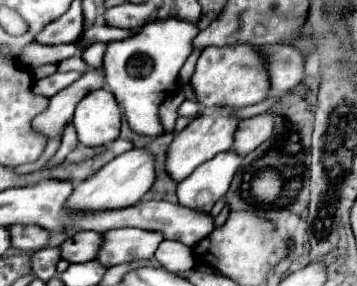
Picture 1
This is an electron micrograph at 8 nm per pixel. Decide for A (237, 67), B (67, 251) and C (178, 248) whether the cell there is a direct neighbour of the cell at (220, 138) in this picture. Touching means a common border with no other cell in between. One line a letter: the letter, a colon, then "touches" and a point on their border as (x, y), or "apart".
A: touches (220, 107)
B: apart
C: apart

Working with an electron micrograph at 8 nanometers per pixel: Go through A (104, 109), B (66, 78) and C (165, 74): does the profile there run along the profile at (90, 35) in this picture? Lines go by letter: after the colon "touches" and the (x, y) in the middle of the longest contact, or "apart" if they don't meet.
A: apart
B: apart
C: touches (122, 39)

